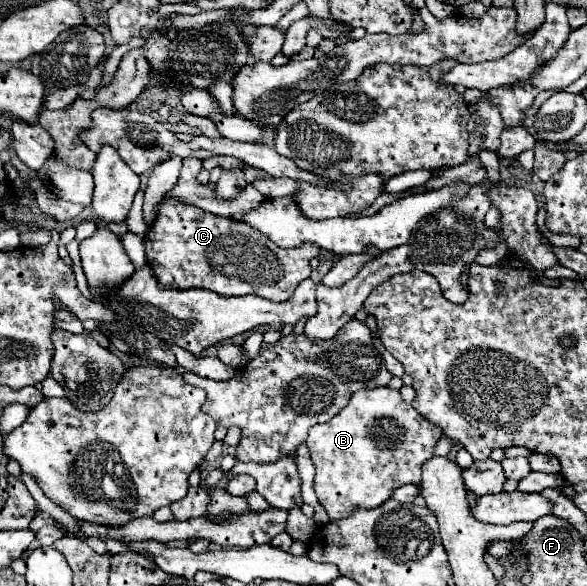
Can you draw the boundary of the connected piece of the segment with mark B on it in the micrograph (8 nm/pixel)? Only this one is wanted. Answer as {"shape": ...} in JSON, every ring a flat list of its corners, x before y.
{"shape":[[373,388,355,392,349,404,337,416,333,416,325,424,313,426,305,442,315,464,315,494,319,498,319,504,327,510,331,520,341,520,359,508,379,508,399,486,419,486,421,466,423,462,433,458,433,448,441,436,443,430,423,418,417,410,413,410,413,406,401,398,399,390]]}

